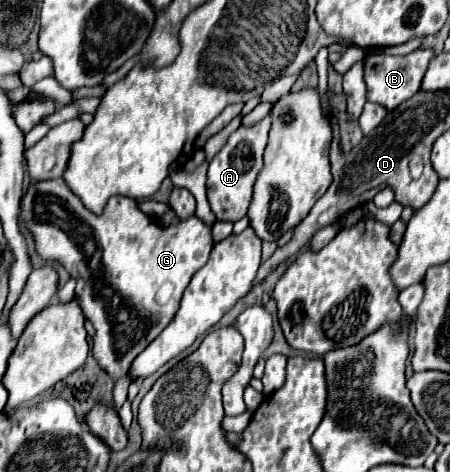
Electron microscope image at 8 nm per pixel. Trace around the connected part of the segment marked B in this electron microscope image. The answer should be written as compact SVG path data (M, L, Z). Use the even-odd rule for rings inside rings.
M431 48L416 49L404 57L392 57L392 55L384 55L384 53L382 55L368 55L366 69L364 69L364 81L368 87L366 99L370 103L378 103L378 105L386 107L388 111L396 109L400 103L404 103L406 99L410 99L414 93L420 91L422 77L424 77L432 57L434 57L434 51Z

